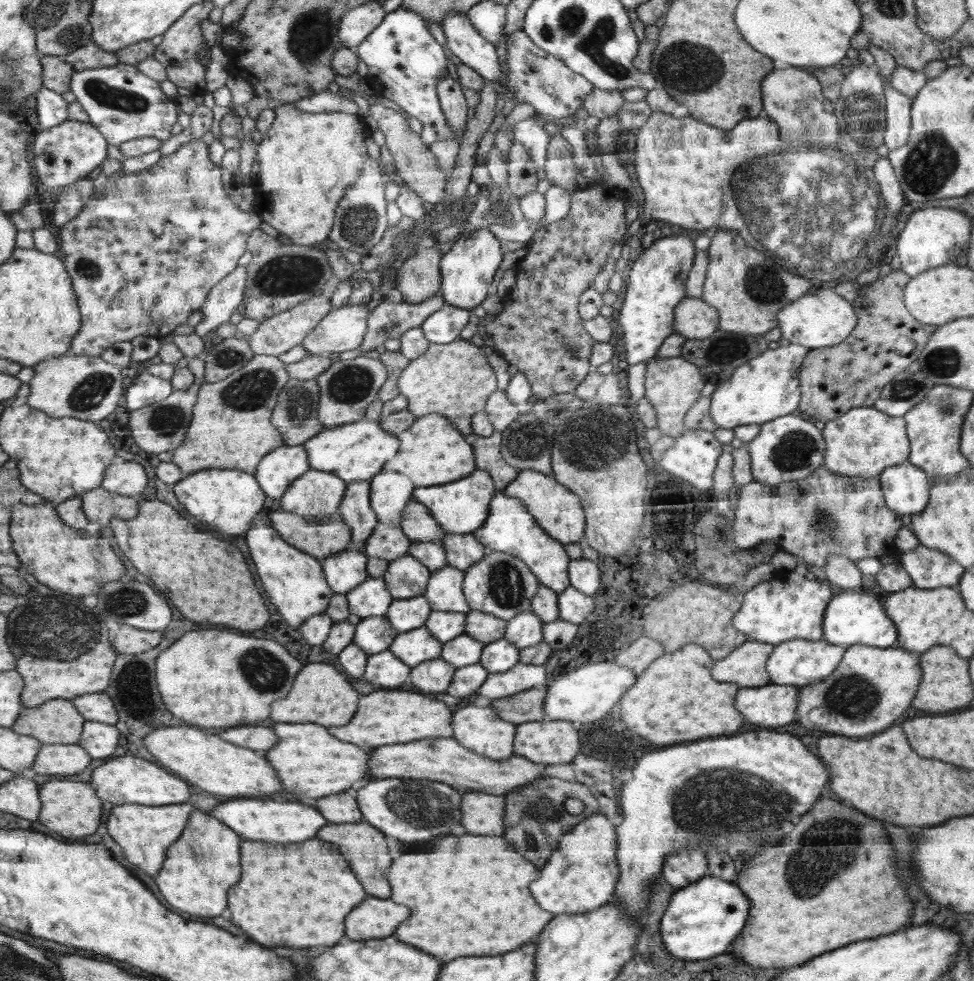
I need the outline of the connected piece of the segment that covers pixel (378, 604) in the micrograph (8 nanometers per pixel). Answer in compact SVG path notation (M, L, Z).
M369 577L345 595L349 612L359 617L384 617L394 601L382 577Z

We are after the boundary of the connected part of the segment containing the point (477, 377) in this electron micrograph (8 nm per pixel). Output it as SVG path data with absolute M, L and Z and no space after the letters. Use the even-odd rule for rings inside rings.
M460 338L448 344L431 343L424 355L414 359L414 366L410 366L410 370L402 374L402 382L397 383L397 386L402 386L402 396L409 399L410 414L415 418L428 414L440 414L450 419L450 422L453 422L462 434L473 437L473 435L468 435L468 424L473 423L474 415L484 412L489 397L496 391L496 376L488 364L488 358L482 354L480 348Z

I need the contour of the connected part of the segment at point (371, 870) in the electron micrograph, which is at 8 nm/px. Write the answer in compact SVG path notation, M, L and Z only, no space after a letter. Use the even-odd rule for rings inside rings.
M365 820L358 824L346 824L346 826L330 824L330 826L326 826L326 830L322 830L322 834L318 834L318 838L334 842L338 846L338 850L342 850L342 854L346 854L346 858L350 858L350 866L354 866L354 874L358 874L358 878L362 878L362 882L366 882L366 890L370 890L370 896L378 896L378 898L390 896L390 886L384 878L384 870L388 870L388 866L392 865L392 858L388 856L386 838L381 831L377 830L377 827Z

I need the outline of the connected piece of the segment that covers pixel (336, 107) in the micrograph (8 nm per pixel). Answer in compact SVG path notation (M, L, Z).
M323 90L309 96L308 98L296 101L294 106L302 112L325 113L325 112L347 112L348 114L360 114L358 105L351 99L343 99L338 95L338 90Z

